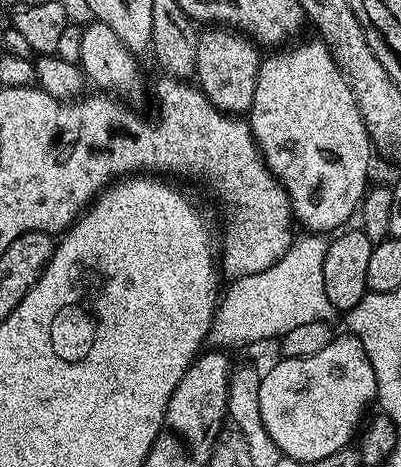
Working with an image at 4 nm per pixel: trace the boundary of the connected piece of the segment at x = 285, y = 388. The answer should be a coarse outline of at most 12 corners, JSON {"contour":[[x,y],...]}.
{"contour":[[360,341],[281,357],[261,377],[279,444],[349,445],[377,401]]}

